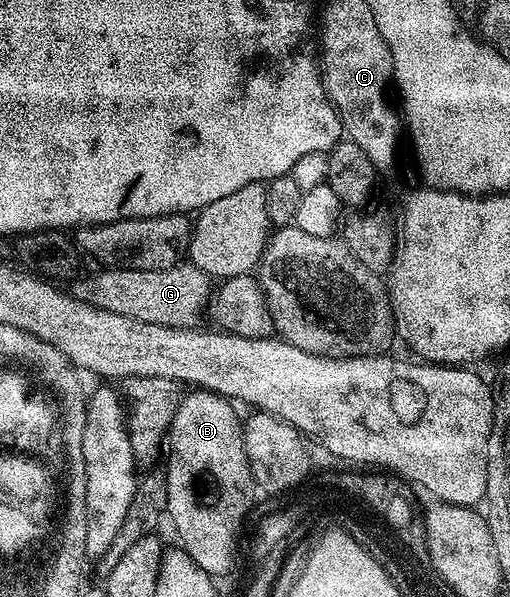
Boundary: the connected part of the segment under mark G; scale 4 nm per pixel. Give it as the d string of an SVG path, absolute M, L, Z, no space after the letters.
M180 262L165 270L104 267L83 275L87 276L80 280L72 279L72 284L69 284L71 295L81 302L97 306L101 310L110 310L113 314L125 314L125 318L133 318L137 322L170 328L196 327L200 323L199 315L204 315L213 292L212 277L190 262Z

